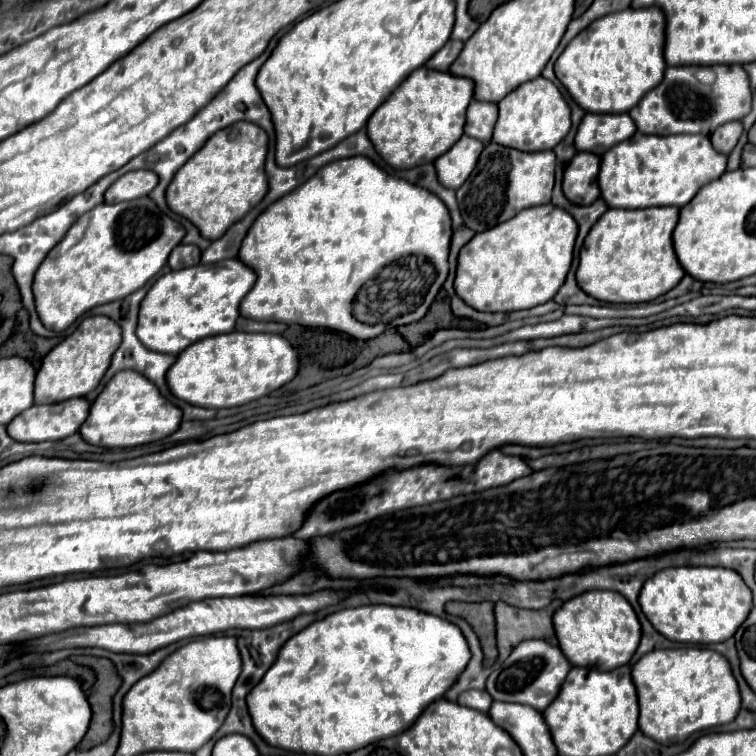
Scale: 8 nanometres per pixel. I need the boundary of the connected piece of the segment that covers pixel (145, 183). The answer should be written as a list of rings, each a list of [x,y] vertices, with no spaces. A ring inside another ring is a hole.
[[[134,170],[120,176],[104,194],[106,204],[116,204],[124,200],[136,200],[148,196],[158,184],[158,178],[152,170]]]

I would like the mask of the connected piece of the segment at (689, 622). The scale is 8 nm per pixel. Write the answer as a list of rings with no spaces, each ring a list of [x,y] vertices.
[[[666,568],[646,580],[640,592],[640,608],[650,624],[668,640],[714,644],[732,638],[736,628],[748,618],[752,610],[752,592],[742,576],[730,568]]]

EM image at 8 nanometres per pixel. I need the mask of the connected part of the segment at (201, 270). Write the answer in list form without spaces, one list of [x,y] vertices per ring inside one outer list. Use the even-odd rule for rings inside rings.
[[[220,260],[168,272],[152,284],[140,304],[136,334],[148,350],[180,354],[202,338],[232,332],[240,318],[240,302],[254,284],[254,270],[240,260]]]

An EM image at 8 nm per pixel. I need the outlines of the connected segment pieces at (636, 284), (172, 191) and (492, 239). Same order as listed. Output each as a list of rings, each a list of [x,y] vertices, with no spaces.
[[[656,206],[642,210],[608,210],[592,226],[580,252],[576,280],[580,288],[602,302],[636,304],[650,302],[670,292],[682,278],[684,268],[676,260],[672,232],[678,224],[676,206]]]
[[[240,122],[240,124],[232,124],[220,132],[216,132],[216,136],[212,136],[204,148],[200,148],[174,176],[172,184],[168,186],[166,192],[166,200],[168,206],[188,218],[192,224],[198,226],[200,234],[208,240],[218,240],[224,236],[224,232],[236,224],[238,220],[242,220],[256,204],[262,202],[262,198],[268,194],[268,176],[264,172],[264,160],[268,154],[268,134],[256,126],[256,124],[248,124],[248,122]]]
[[[554,204],[524,208],[512,220],[506,220],[504,224],[498,224],[488,232],[478,232],[460,250],[454,288],[466,304],[482,312],[514,312],[540,306],[552,300],[560,290],[560,286],[564,284],[572,264],[576,236],[578,236],[578,224],[564,208],[558,208]]]

